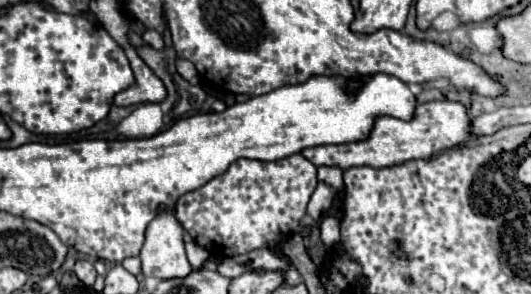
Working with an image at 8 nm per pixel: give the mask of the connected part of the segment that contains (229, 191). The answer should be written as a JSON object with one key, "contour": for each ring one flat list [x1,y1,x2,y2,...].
{"contour":[[302,154,274,162,242,158,224,174,206,182,204,188,200,186,180,196,176,202,176,216,200,246,220,256,246,254,256,248,274,248,298,230,316,184,316,166]]}

